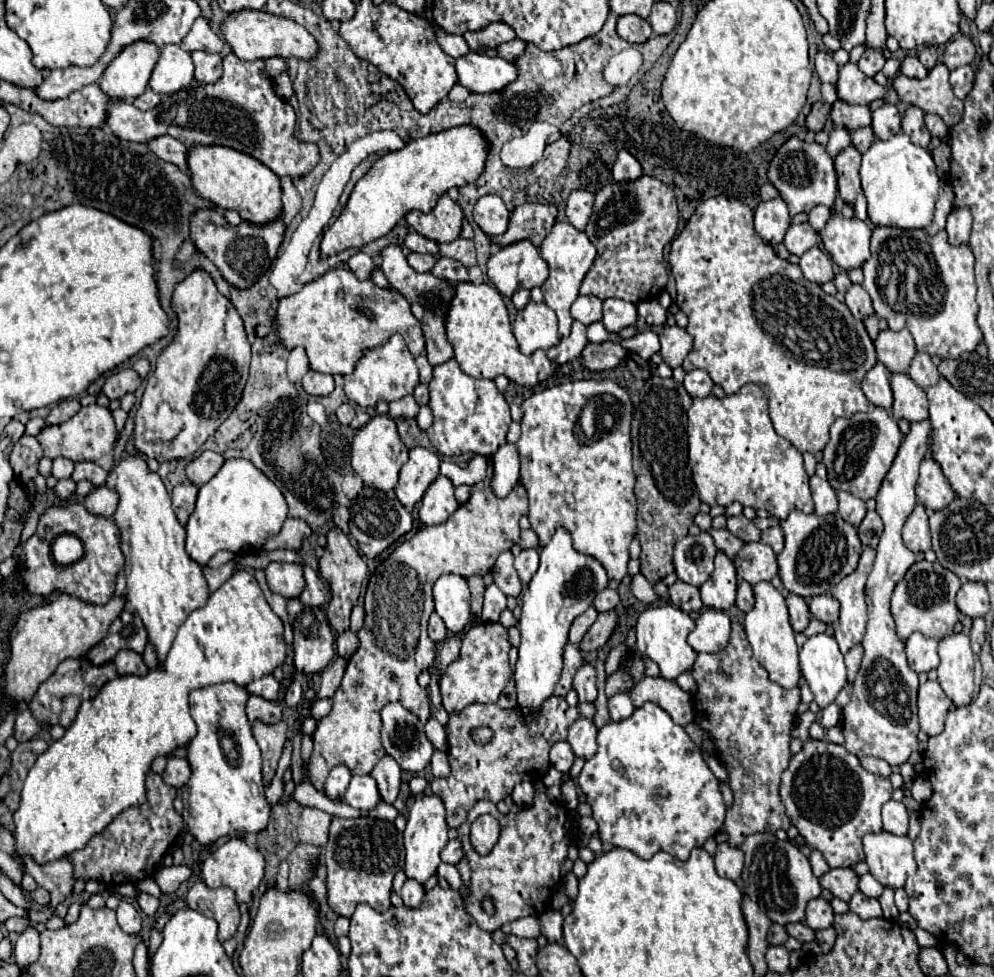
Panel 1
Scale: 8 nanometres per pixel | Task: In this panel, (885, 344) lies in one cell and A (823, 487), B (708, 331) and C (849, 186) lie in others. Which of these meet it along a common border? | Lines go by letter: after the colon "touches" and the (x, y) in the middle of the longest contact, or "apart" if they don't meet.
A: apart
B: touches (875, 350)
C: apart

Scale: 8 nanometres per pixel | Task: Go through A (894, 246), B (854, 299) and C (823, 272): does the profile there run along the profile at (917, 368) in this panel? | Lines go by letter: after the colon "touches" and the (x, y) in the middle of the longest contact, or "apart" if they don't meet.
A: touches (924, 352)
B: apart
C: apart

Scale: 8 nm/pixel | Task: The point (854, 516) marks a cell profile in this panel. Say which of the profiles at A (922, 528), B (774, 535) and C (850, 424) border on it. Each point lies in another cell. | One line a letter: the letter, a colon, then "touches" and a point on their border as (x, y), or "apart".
A: apart
B: apart
C: touches (852, 494)

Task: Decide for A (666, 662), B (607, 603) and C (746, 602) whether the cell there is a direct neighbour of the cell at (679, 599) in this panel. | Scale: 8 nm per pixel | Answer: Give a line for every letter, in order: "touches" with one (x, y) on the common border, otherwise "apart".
A: touches (681, 609)
B: apart
C: apart

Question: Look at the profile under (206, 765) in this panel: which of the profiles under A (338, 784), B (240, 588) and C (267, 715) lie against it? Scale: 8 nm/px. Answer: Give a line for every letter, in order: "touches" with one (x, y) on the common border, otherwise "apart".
A: apart
B: touches (198, 688)
C: touches (246, 712)

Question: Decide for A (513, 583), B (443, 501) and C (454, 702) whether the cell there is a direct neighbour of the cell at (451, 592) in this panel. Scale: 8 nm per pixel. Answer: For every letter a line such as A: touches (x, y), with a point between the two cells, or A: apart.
A: apart
B: apart
C: touches (465, 629)

